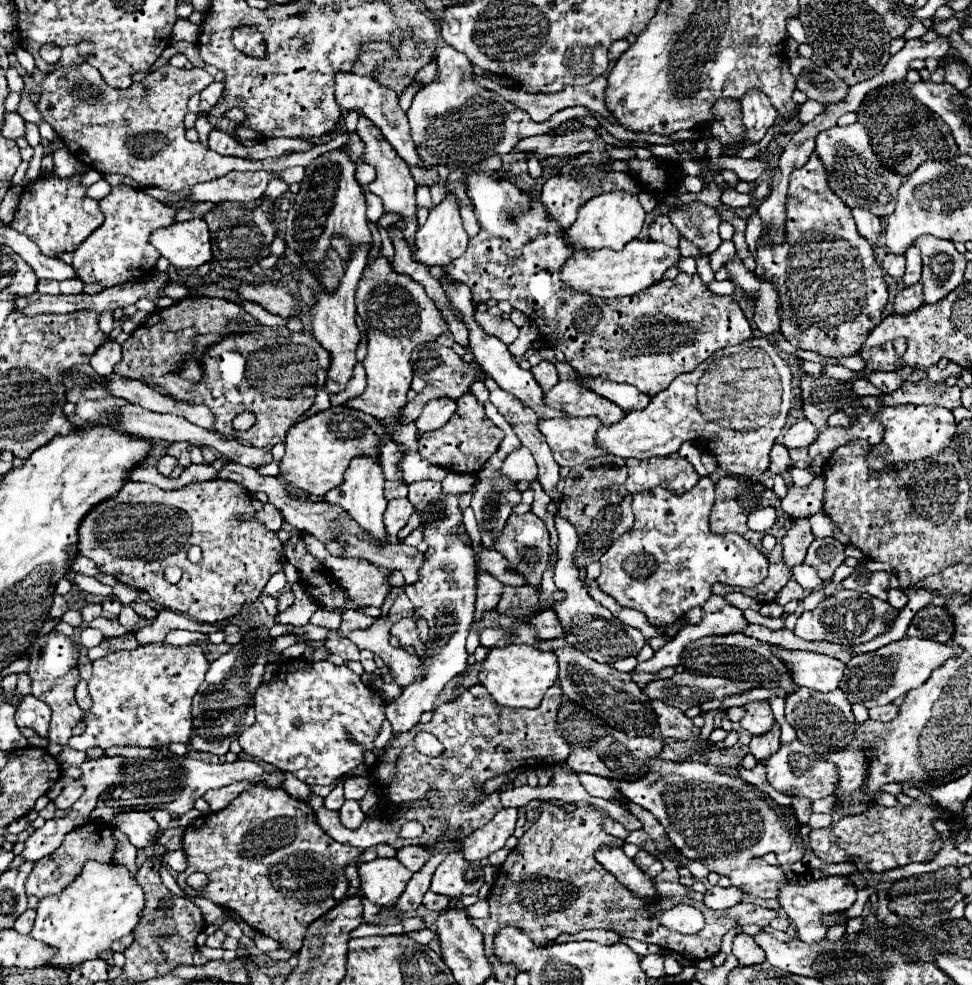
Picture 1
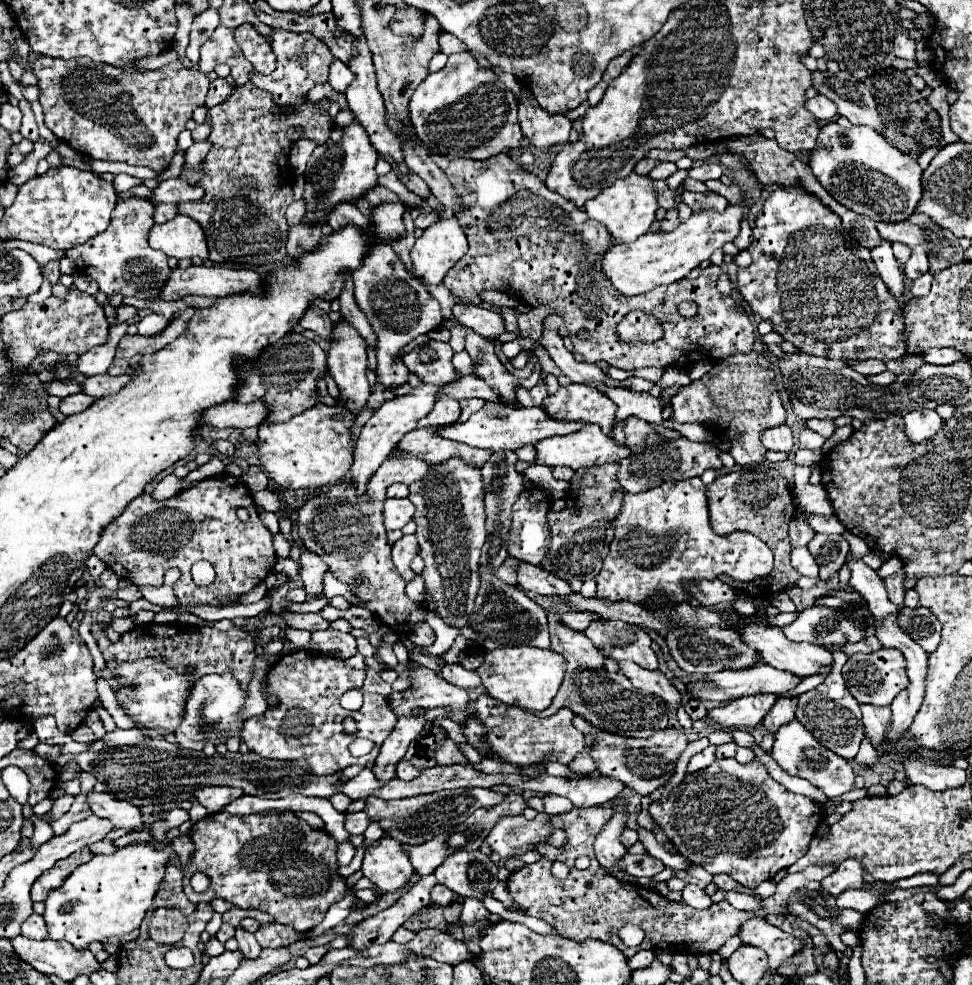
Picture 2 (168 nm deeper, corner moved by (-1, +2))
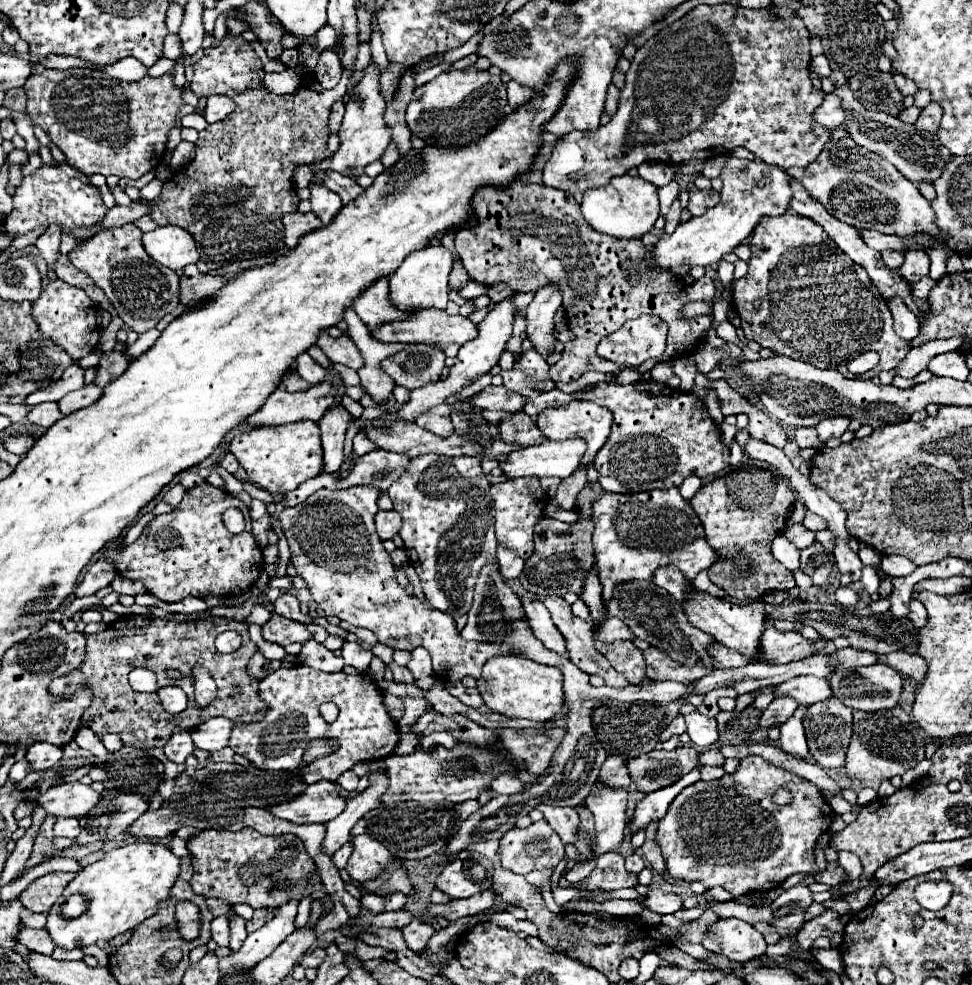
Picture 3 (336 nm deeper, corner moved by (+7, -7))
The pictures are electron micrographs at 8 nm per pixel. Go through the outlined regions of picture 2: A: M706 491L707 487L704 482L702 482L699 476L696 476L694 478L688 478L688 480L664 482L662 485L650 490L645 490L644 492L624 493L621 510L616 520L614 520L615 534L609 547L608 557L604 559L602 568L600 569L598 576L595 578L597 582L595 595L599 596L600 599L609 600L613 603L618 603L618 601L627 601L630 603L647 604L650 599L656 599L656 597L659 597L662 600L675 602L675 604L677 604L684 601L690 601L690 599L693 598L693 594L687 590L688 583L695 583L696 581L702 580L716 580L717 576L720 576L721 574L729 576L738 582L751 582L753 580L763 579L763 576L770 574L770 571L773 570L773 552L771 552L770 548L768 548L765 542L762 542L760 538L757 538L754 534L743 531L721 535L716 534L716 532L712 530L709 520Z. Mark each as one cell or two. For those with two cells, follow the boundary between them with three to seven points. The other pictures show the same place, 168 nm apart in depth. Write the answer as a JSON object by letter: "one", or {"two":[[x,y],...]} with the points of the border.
{"A":"one"}

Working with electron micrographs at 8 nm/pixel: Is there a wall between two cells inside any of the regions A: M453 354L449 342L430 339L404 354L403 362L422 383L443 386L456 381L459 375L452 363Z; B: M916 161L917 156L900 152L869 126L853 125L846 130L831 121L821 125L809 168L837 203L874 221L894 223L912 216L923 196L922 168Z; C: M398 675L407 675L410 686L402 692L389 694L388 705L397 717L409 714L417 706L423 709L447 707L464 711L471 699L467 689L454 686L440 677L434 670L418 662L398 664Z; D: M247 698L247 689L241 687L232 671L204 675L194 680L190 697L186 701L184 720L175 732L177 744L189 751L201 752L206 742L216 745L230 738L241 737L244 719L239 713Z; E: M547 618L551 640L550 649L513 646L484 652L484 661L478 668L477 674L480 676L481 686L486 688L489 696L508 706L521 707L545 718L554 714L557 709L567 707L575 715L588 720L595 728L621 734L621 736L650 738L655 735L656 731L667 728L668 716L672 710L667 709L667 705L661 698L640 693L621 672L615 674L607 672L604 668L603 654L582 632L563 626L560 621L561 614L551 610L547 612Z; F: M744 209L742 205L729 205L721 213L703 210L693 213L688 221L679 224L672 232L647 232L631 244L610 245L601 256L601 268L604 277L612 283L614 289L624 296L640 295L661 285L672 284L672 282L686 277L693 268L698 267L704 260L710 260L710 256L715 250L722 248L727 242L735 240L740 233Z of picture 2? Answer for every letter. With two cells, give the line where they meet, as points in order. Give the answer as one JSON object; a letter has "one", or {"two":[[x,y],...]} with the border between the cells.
{"A":"one","B":"one","C":"one","D":"one","E":{"two":[[548,649],[559,653],[564,658],[566,667],[558,691],[551,702],[538,713]]},"F":"one"}

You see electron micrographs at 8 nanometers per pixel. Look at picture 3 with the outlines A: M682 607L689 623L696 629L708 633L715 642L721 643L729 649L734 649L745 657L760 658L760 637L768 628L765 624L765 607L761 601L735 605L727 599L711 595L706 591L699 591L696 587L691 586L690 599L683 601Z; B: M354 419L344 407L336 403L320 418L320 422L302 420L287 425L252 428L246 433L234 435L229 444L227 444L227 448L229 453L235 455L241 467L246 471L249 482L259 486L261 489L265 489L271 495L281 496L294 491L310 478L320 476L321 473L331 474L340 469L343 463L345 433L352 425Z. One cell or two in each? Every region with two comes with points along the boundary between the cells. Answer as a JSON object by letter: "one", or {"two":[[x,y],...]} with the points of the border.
{"A":"one","B":{"two":[[317,422],[320,431],[322,472]]}}

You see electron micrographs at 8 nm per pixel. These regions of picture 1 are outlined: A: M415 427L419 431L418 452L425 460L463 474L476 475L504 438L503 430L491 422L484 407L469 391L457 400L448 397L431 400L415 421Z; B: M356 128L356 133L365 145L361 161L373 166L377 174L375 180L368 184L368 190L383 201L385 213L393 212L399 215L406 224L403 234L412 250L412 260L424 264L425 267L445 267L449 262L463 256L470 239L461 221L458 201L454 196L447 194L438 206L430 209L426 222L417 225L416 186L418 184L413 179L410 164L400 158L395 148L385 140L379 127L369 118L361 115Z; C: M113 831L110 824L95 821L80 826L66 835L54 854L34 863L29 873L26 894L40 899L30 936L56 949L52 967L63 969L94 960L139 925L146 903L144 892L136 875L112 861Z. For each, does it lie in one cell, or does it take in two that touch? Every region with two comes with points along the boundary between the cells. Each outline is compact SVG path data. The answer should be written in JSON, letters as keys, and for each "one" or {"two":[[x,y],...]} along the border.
{"A":{"two":[[456,400],[454,412],[443,425],[436,429],[419,433]]},"B":{"two":[[418,225],[413,235],[415,246],[413,251]]},"C":{"two":[[112,861],[87,859],[69,885],[40,899]]}}

